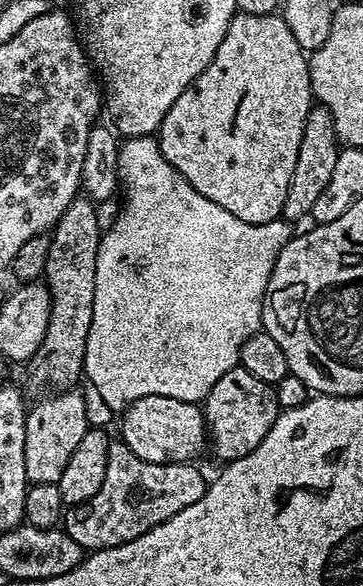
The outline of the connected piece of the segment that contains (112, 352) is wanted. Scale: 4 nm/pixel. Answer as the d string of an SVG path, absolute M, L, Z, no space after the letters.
M155 135L150 136L130 136L120 144L120 157L118 158L119 183L122 185L122 196L124 192L124 209L116 216L116 221L112 225L107 225L106 231L100 237L100 245L98 246L98 258L96 259L96 273L94 274L94 318L90 326L90 334L86 338L86 358L84 359L84 375L83 379L87 383L98 390L102 394L103 401L113 410L123 410L131 406L134 402L138 402L138 398L150 398L151 396L161 396L162 398L178 398L182 402L190 402L191 404L200 404L208 397L210 390L214 386L214 382L218 382L218 378L222 378L222 374L226 374L226 370L237 367L240 363L240 347L242 342L246 342L246 338L250 338L254 333L261 331L262 328L262 306L264 305L264 295L266 294L266 286L270 282L270 274L274 270L274 262L278 262L278 254L282 250L282 246L287 240L291 240L294 235L293 225L289 221L281 218L279 220L271 220L265 224L251 224L250 222L242 222L242 218L234 218L234 214L230 214L230 210L222 210L222 206L210 202L210 198L202 198L202 194L198 194L198 190L194 190L194 186L190 186L190 182L186 182L186 178L182 178L182 174L178 174L178 170L174 170L174 166L170 166L170 162L166 162L166 158L160 149L159 139Z

